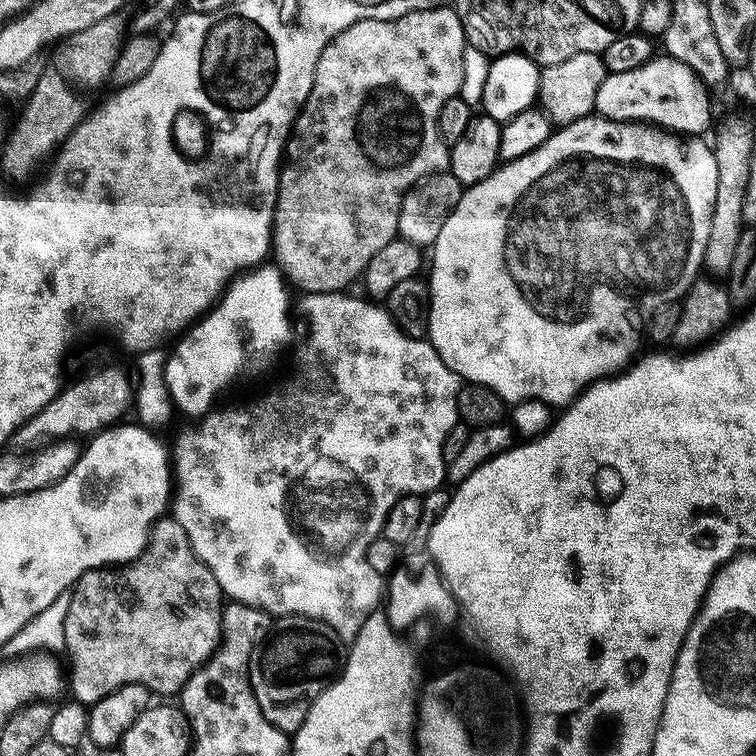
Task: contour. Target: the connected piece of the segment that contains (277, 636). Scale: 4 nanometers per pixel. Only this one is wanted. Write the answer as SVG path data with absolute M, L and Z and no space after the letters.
M284 622L281 624L284 624L281 628L273 627L253 652L252 660L248 663L248 677L265 718L278 730L282 730L286 734L294 734L302 726L310 706L340 675L341 656L346 644L340 639L337 632L333 632L331 628L319 622Z

